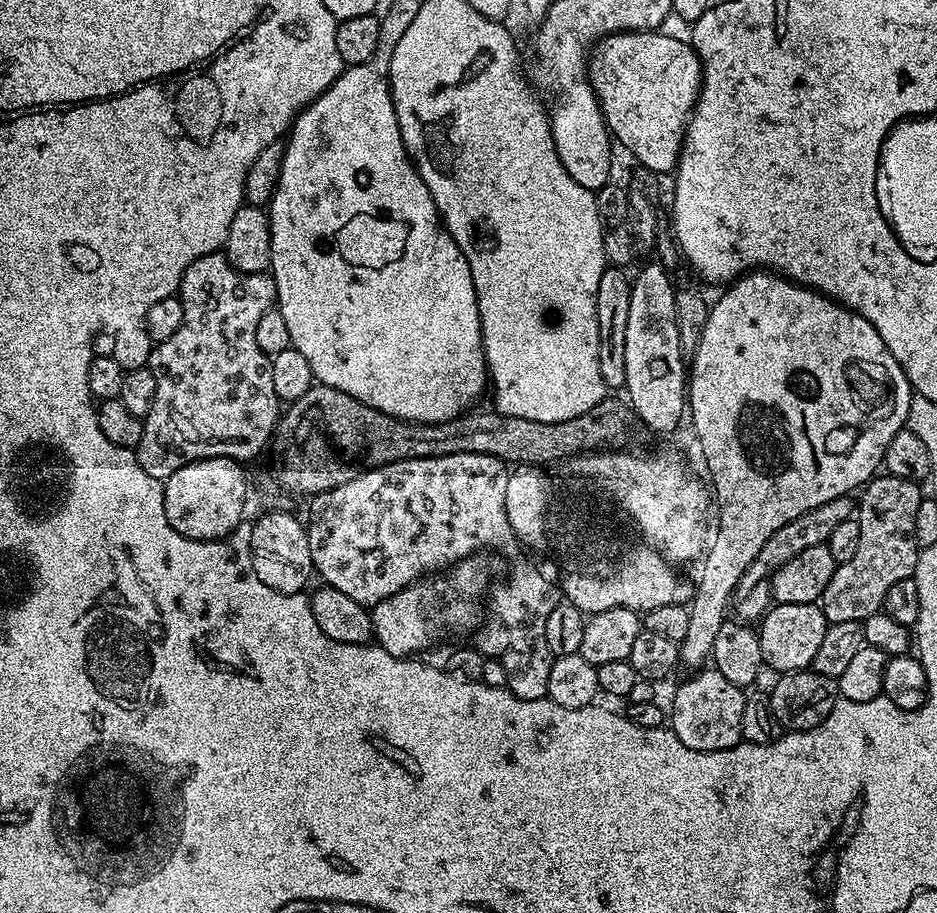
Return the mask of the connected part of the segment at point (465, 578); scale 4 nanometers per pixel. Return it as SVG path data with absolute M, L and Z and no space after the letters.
M471 556L467 560L460 560L449 574L425 578L371 605L372 635L379 648L386 650L386 654L412 658L424 654L420 652L426 651L428 644L434 643L454 622L458 627L469 630L477 627L482 619L482 599L490 588L486 584L488 568L482 559Z

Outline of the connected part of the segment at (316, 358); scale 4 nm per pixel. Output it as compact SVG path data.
M327 88L313 104L296 115L286 136L276 189L266 205L272 255L270 275L276 287L275 307L280 309L282 319L290 330L292 347L305 356L306 362L310 362L310 370L319 383L342 390L342 394L350 394L350 398L358 398L358 402L399 420L415 424L441 424L469 411L475 405L472 403L483 394L484 388L486 392L490 384L488 362L484 357L478 298L474 278L470 278L470 262L466 262L466 254L462 254L444 227L434 206L434 198L430 198L430 190L426 190L426 182L422 182L416 165L406 158L397 128L394 108L384 108L384 92L331 92Z

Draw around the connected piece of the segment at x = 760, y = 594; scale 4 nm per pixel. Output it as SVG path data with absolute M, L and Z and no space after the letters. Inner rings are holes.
M851 495L839 496L830 502L822 502L822 506L814 506L814 510L806 510L806 514L798 514L798 518L794 518L794 522L786 522L786 526L782 526L782 530L774 530L774 534L770 534L766 546L762 546L762 550L758 550L758 558L754 558L754 562L750 562L750 566L738 582L734 593L734 612L736 608L737 614L740 615L737 617L744 622L759 621L770 604L769 589L760 588L760 583L763 580L765 583L777 568L790 562L790 558L798 558L798 554L802 554L802 550L810 550L810 546L827 544L832 531L842 522L853 519L853 516L853 497Z

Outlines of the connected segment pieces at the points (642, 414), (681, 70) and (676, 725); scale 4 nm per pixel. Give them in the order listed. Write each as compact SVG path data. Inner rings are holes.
M652 262L641 270L637 276L631 277L632 289L630 290L630 319L626 321L626 382L624 388L627 403L636 414L636 419L641 425L645 424L652 432L672 432L680 424L680 419L686 416L686 358L680 353L680 343L678 342L678 322L676 321L676 293L677 289L672 288L672 280L669 273L659 262Z
M653 30L651 32L616 32L612 36L602 36L596 41L587 57L588 80L592 84L592 89L596 95L596 100L600 104L600 109L604 115L604 120L608 124L609 133L617 145L620 144L641 164L644 168L649 168L652 172L671 173L676 167L680 157L680 148L684 144L684 132L688 128L688 119L692 116L692 107L696 105L696 99L700 93L700 59L691 43L687 39L679 40L676 36L667 36L664 30Z
M715 666L697 671L672 696L670 730L690 750L713 752L732 748L742 740L742 706L745 689L739 684L722 678Z

